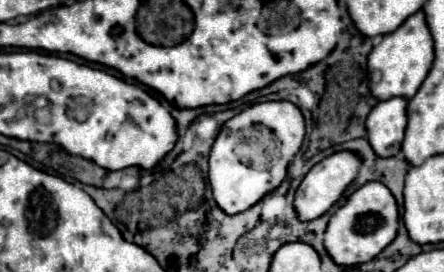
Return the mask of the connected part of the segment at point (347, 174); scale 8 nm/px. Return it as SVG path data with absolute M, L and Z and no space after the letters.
M348 150L334 152L332 156L318 162L304 176L304 180L296 192L294 206L296 206L300 220L314 220L314 218L322 216L324 212L328 212L332 208L332 204L338 202L338 198L344 194L344 190L352 184L352 178L356 178L356 166L360 166L360 162L356 162L356 154L348 154Z

